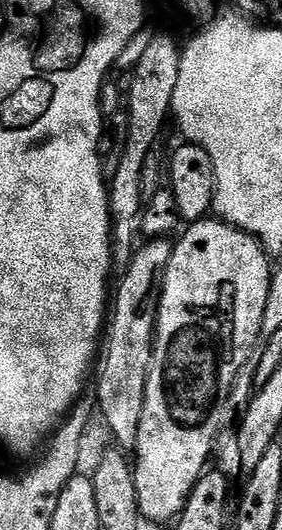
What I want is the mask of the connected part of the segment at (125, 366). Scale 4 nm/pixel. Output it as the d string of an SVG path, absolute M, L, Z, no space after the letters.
M167 237L152 238L143 248L136 250L130 256L131 264L127 267L127 276L119 283L119 293L113 297L113 314L109 319L109 338L105 343L107 356L104 357L99 373L99 407L103 410L103 415L107 418L107 423L111 426L111 431L115 434L116 441L127 451L132 450L139 438L139 425L141 416L145 411L145 394L143 390L147 387L147 366L151 363L151 343L157 339L157 315L154 310L146 311L143 306L152 299L160 290L161 280L167 271L167 266L171 260L173 243Z

